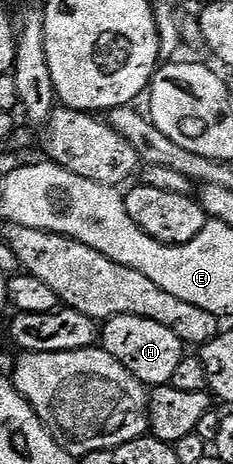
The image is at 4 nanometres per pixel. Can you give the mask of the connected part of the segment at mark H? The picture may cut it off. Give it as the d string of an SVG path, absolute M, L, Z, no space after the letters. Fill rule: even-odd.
M130 314L116 315L101 323L100 346L120 360L120 364L124 364L124 368L128 368L128 372L132 372L132 376L136 376L136 380L140 380L147 388L169 386L176 367L184 357L183 342L172 328L166 328L144 316Z

